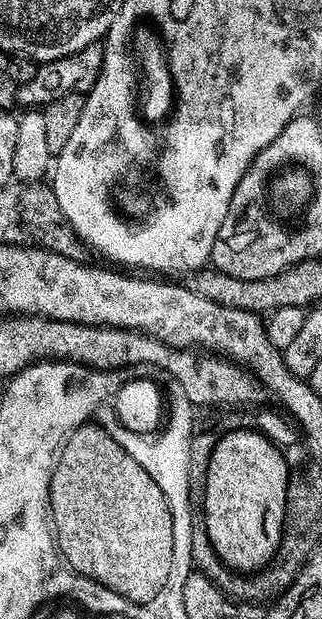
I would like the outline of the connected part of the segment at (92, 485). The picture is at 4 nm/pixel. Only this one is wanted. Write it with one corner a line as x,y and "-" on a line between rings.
86,422
72,431
55,462
49,501
55,542
76,574
94,578
130,602
147,603
166,588
173,567
173,516
169,516
169,504
153,476
109,436
106,427

